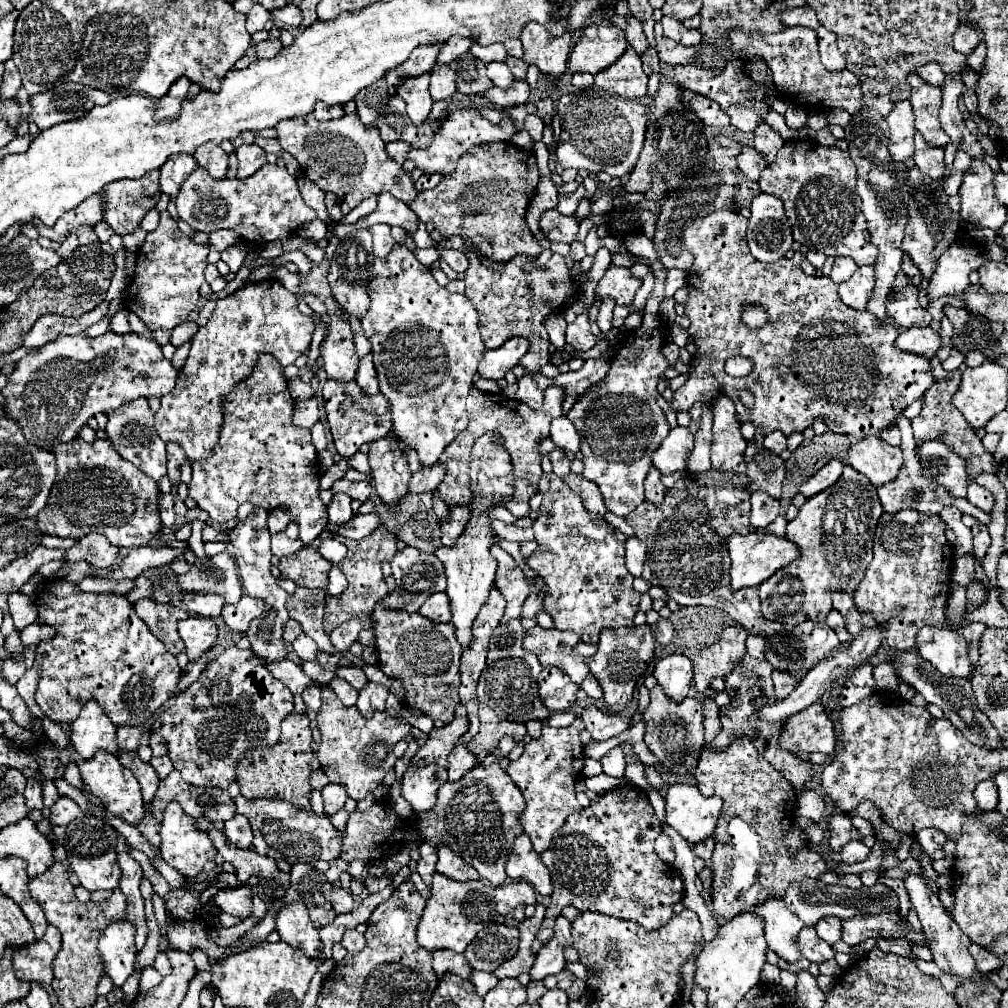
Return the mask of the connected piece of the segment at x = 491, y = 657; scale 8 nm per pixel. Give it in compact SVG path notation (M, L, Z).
M512 619L506 625L498 625L490 637L486 669L482 671L478 681L478 701L494 709L500 719L516 723L526 723L530 719L546 719L550 715L538 697L536 685L536 677L542 671L542 665L538 663L538 657L534 653L522 649L522 639L524 627L520 625L520 619Z

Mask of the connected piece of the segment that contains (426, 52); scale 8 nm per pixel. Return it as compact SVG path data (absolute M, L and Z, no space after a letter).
M432 43L432 45L416 47L416 49L410 53L410 57L408 57L402 65L398 65L396 69L392 69L392 71L386 73L386 79L388 79L388 85L390 85L388 91L390 91L390 93L396 93L398 81L400 81L402 77L422 75L422 73L430 71L442 45L444 45L444 43Z

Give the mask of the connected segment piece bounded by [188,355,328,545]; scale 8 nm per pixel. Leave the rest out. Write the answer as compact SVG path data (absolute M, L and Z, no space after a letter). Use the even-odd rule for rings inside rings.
M260 355L258 365L248 375L246 381L238 383L236 391L230 391L224 407L224 423L220 431L220 439L210 453L210 459L190 461L192 463L192 479L188 483L188 497L192 497L198 507L210 513L210 519L224 525L226 521L236 517L236 509L240 503L250 501L266 511L282 507L292 513L292 521L300 525L300 539L304 545L310 545L328 525L326 505L318 497L318 467L316 467L316 449L310 441L310 431L300 429L292 423L294 415L294 399L288 391L288 379L282 373L282 365L274 359L274 355Z

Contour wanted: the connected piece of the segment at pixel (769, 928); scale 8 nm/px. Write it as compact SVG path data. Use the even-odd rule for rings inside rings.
M768 899L760 903L754 913L762 915L766 921L764 933L768 947L786 963L796 963L802 957L798 947L798 931L804 927L804 923L792 915L780 899Z

